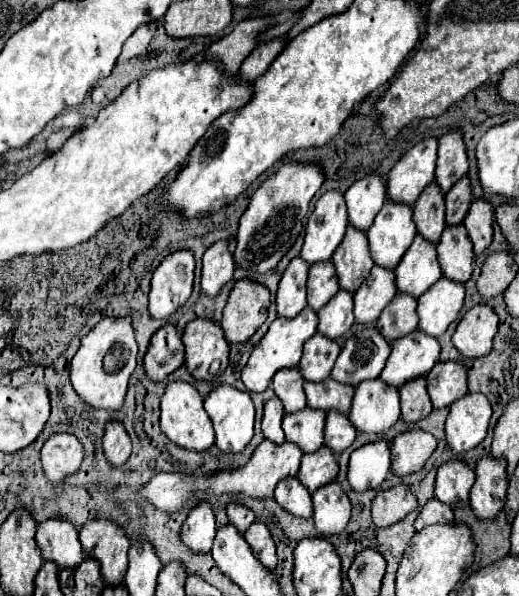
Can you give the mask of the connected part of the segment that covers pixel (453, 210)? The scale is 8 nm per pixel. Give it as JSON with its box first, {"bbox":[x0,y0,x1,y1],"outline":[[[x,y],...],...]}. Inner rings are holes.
{"bbox":[446,176,470,226],"outline":[[[464,176],[462,182],[456,182],[456,186],[452,186],[452,190],[446,194],[446,226],[462,224],[470,202],[470,180]]]}

